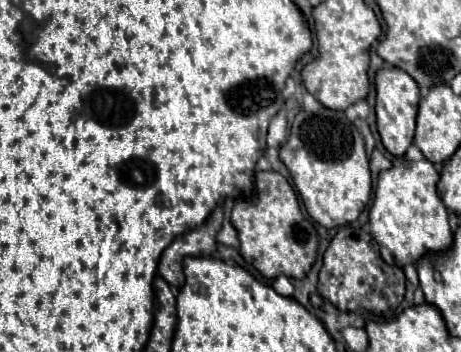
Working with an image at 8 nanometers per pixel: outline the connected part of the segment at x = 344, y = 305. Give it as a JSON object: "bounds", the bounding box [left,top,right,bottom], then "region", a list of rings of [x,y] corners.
{"bounds":[319,226,405,312],"region":[[[343,226],[337,230],[337,234],[333,236],[333,240],[329,242],[325,254],[323,254],[323,268],[319,272],[319,294],[329,300],[333,306],[337,306],[343,312],[355,312],[355,310],[371,310],[371,312],[393,312],[399,308],[403,296],[405,296],[405,274],[399,266],[389,266],[387,262],[383,262],[383,258],[379,256],[379,246],[377,244],[369,244],[367,240],[363,240],[357,230],[353,230],[351,226]]]}

